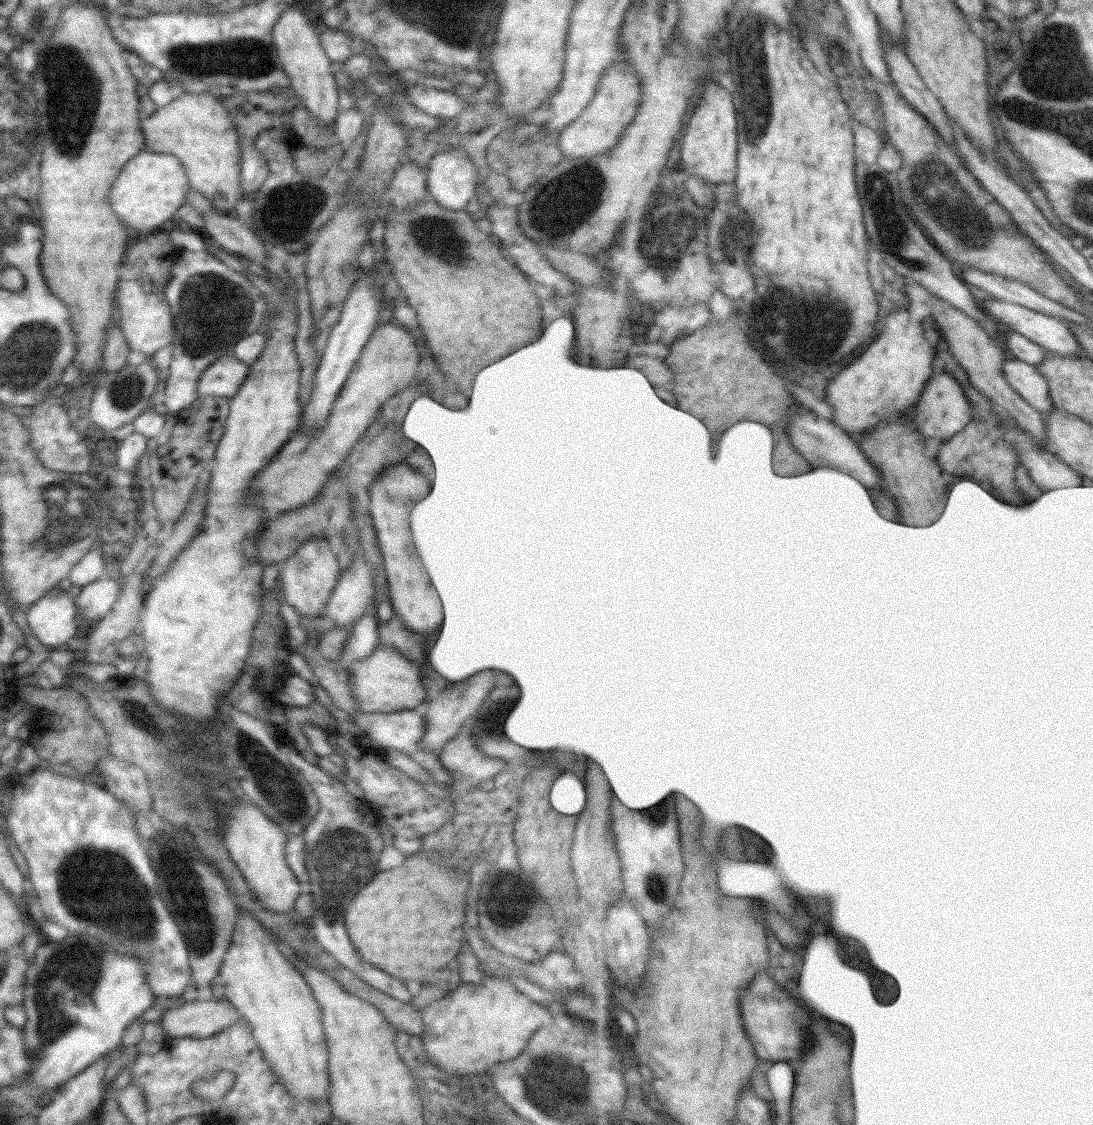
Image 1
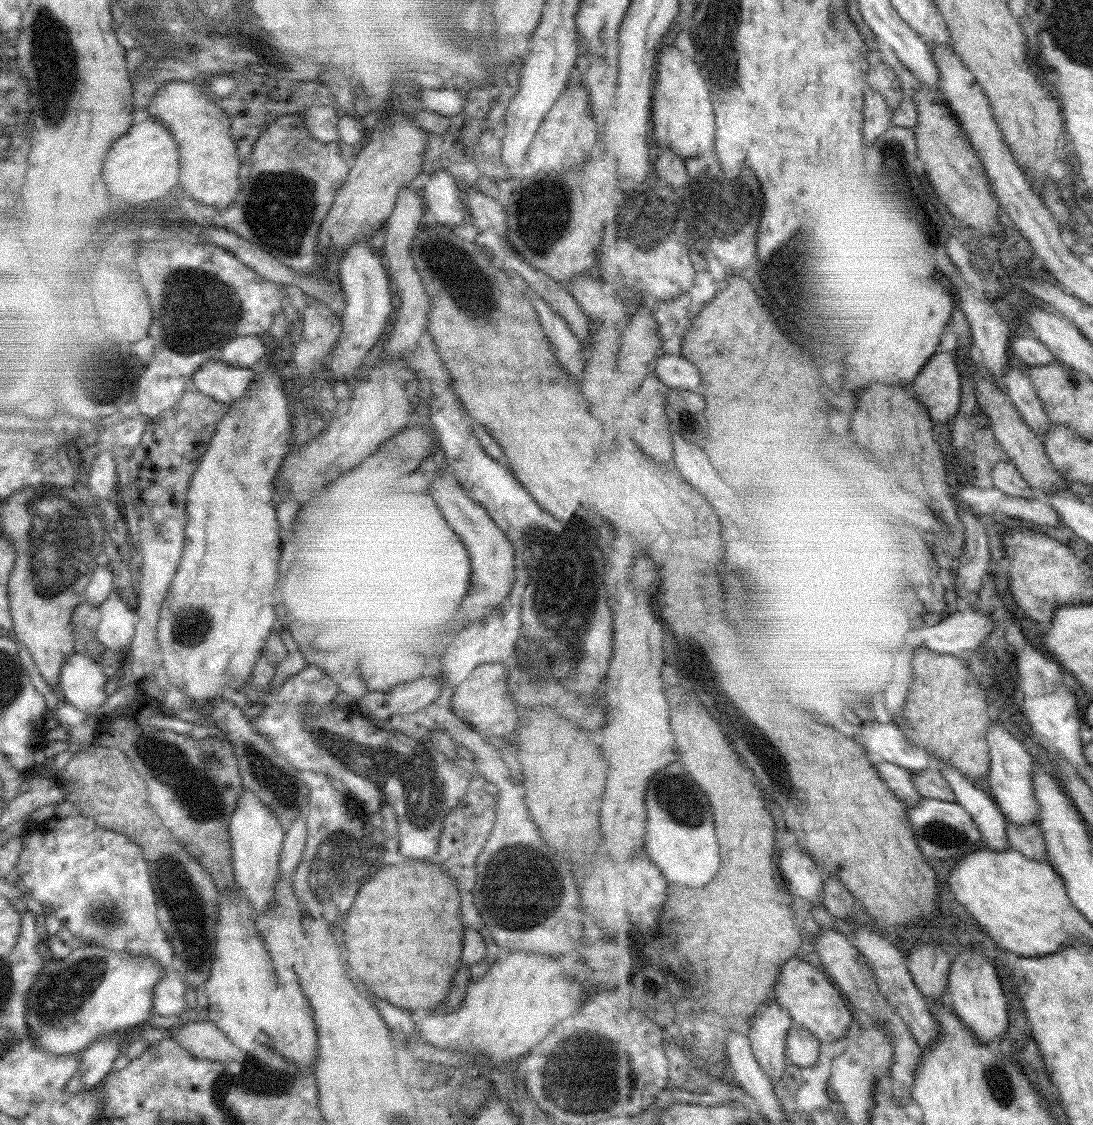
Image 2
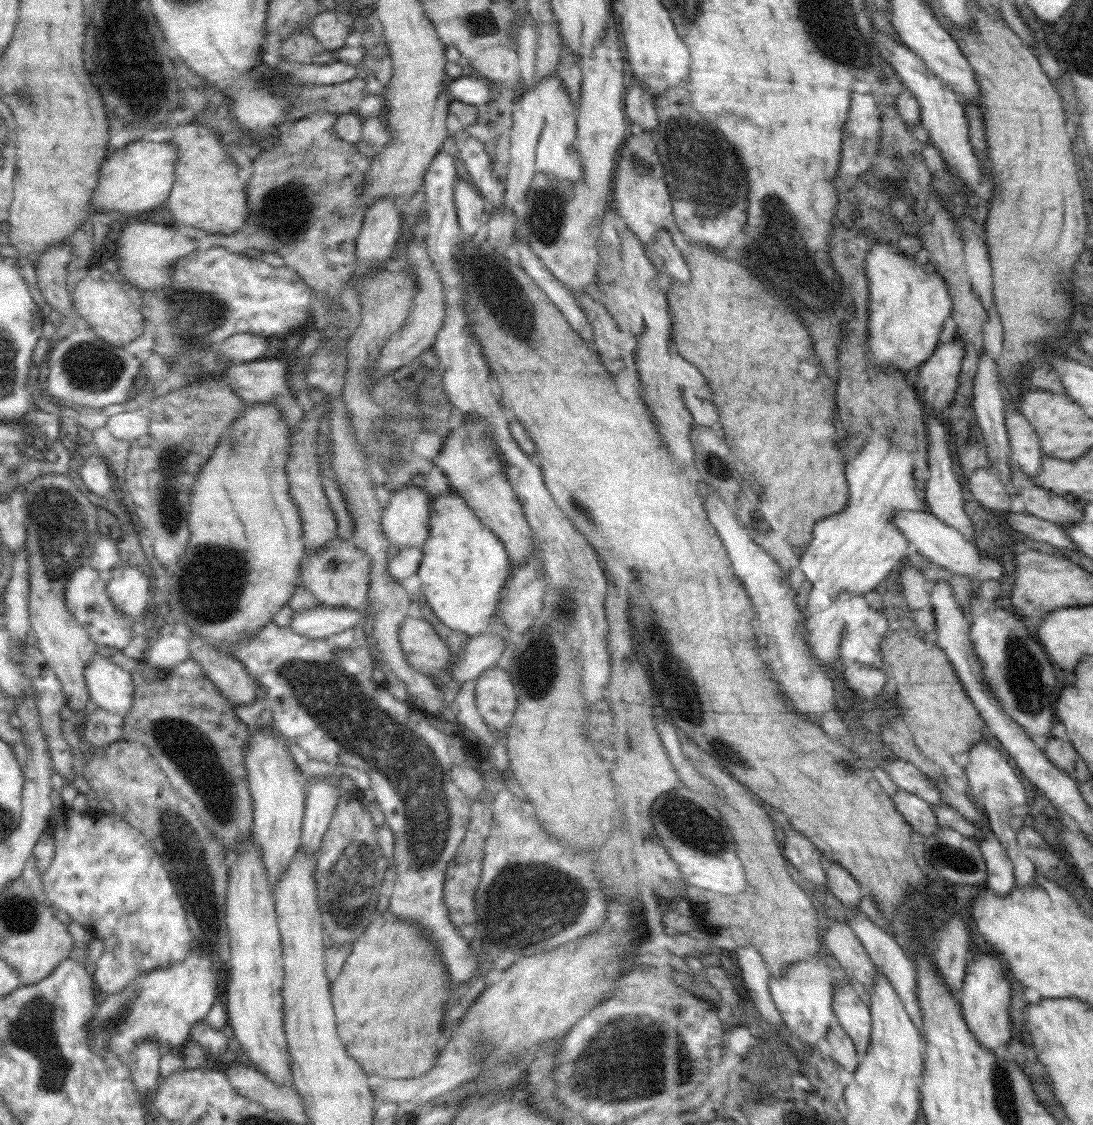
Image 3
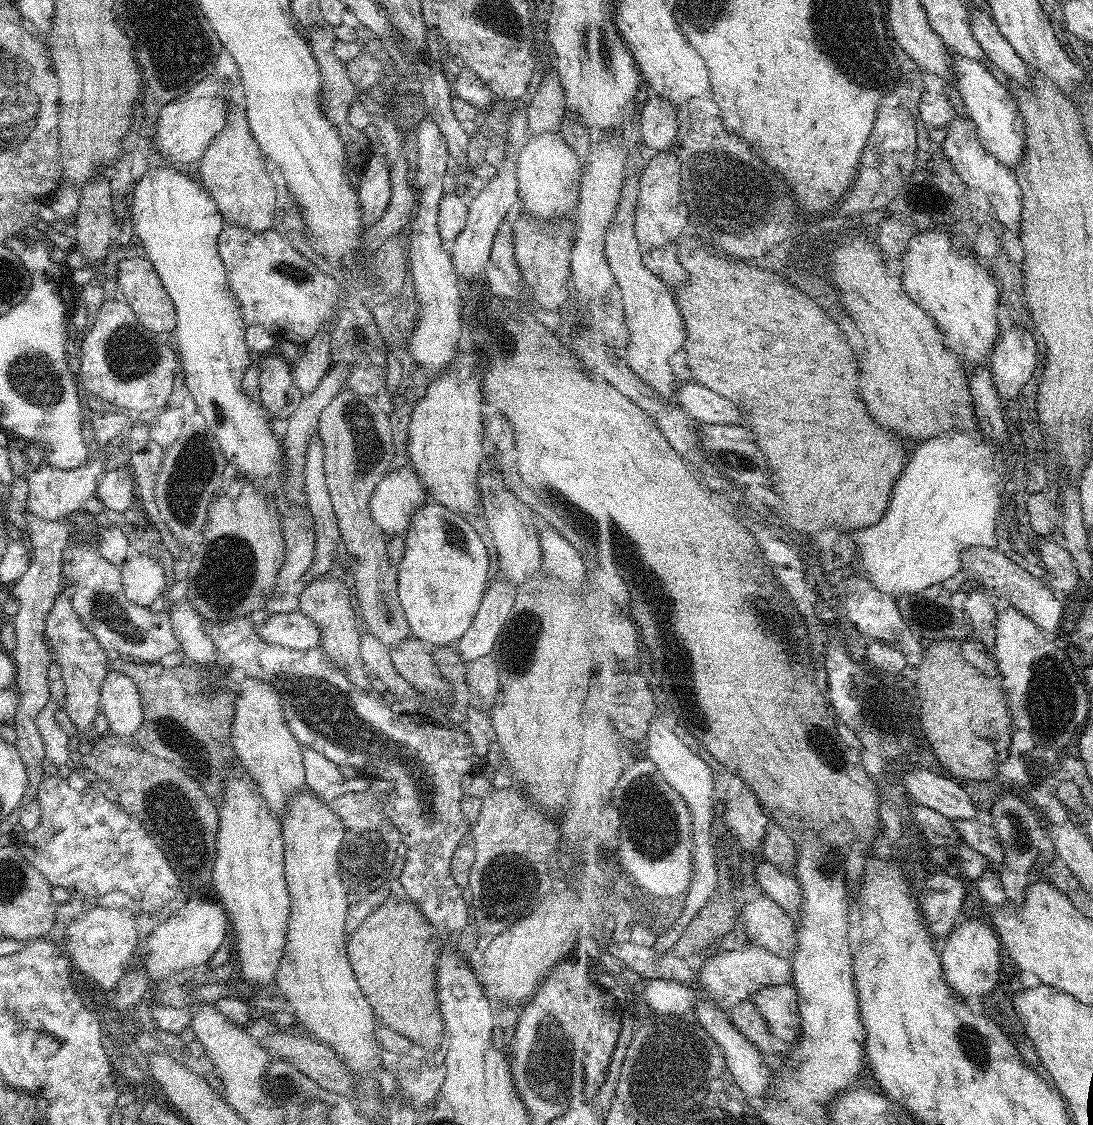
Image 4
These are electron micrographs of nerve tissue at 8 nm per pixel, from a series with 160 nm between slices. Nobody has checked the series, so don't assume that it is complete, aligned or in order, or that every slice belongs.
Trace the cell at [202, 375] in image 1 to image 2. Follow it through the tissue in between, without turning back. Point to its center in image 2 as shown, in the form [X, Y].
[216, 379]

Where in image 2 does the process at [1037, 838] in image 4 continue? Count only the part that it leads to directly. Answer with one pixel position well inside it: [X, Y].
[1011, 776]

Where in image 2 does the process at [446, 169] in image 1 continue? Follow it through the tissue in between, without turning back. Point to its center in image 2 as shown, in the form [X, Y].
[441, 194]

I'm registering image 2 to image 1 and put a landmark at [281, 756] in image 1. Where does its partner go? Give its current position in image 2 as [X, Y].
[286, 762]

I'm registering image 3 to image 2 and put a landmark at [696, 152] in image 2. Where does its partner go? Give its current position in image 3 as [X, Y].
[666, 113]

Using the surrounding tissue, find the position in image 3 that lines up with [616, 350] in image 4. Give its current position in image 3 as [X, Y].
[644, 358]

